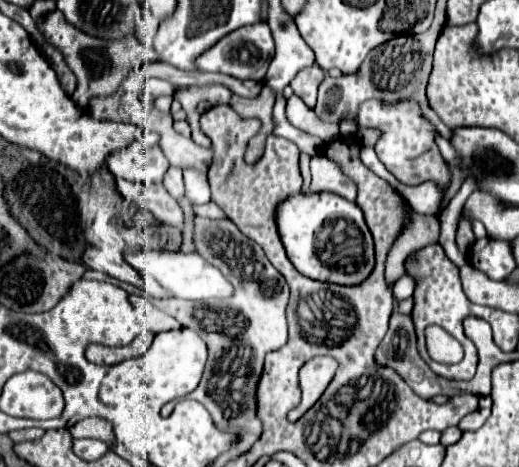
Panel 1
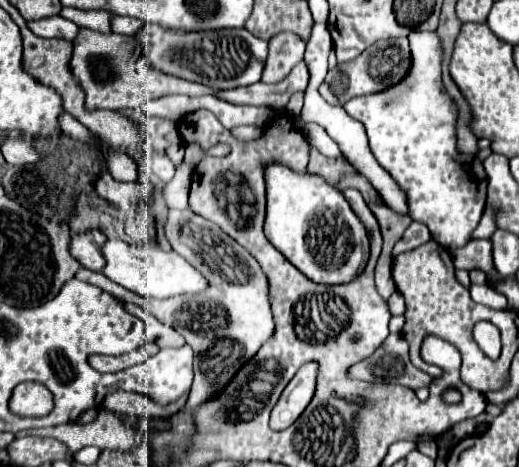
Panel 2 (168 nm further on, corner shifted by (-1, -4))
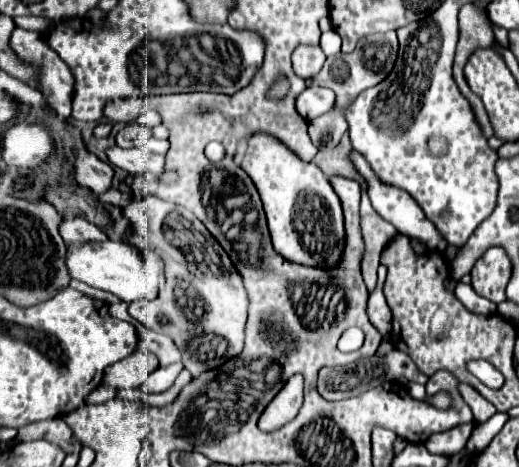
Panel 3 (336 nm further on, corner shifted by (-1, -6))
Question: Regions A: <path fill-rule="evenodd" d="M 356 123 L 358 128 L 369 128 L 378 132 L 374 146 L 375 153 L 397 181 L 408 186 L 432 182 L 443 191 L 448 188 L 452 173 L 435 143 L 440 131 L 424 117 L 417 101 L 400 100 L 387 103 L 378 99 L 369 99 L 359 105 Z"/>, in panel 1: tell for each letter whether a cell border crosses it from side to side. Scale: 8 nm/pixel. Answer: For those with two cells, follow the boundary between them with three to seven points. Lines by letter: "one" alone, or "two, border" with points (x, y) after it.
A: one

